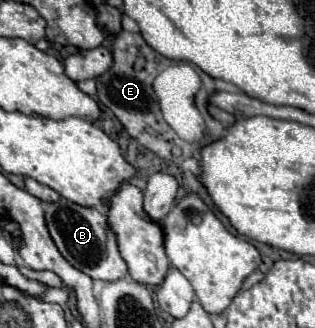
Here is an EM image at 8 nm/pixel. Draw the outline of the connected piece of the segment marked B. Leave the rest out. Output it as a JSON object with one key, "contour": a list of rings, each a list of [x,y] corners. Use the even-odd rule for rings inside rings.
{"contour":[[[49,203],[45,205],[45,221],[47,229],[51,233],[53,243],[57,245],[59,253],[79,271],[87,273],[93,281],[117,281],[127,273],[127,265],[121,259],[119,251],[113,247],[107,247],[107,241],[113,239],[113,233],[107,225],[107,217],[93,209],[93,207],[81,207],[75,203]]]}

